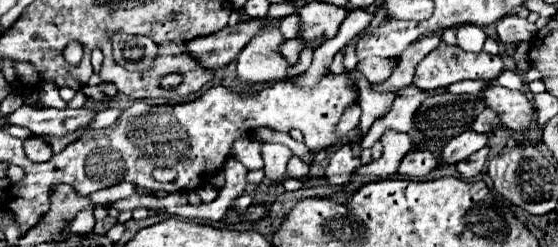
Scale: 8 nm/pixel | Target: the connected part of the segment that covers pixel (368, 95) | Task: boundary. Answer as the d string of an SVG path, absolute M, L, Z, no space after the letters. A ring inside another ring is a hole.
M351 70L349 72L355 80L357 80L357 84L359 84L359 88L361 88L361 100L359 100L359 106L361 106L361 110L363 110L363 114L361 114L361 122L359 122L359 126L357 126L357 132L359 134L365 134L367 130L369 130L369 126L377 120L377 118L381 118L383 114L387 114L389 110L391 110L391 106L393 106L393 102L395 102L395 98L397 98L397 92L393 90L393 92L379 92L379 90L375 90L373 88L373 84L369 84L365 78L363 78L363 74L359 74L357 70Z

